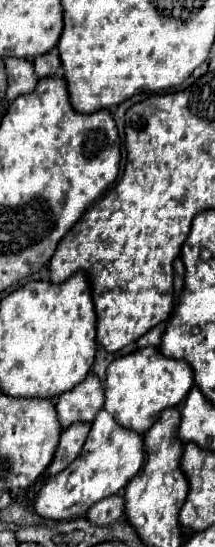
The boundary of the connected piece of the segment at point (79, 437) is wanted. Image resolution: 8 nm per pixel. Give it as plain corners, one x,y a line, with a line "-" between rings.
72,424
72,428
68,428
68,432
62,432
60,446
56,450
52,464
46,470
46,476
64,470
80,454
80,450
88,438
88,432
90,432
90,424

